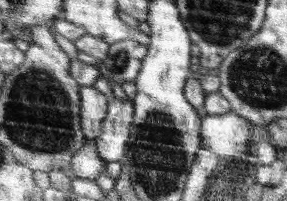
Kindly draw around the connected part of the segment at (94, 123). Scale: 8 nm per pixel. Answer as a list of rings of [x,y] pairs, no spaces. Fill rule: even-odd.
[[[92,85],[83,86],[80,91],[80,121],[83,136],[87,141],[103,134],[103,120],[109,105],[106,96]]]

